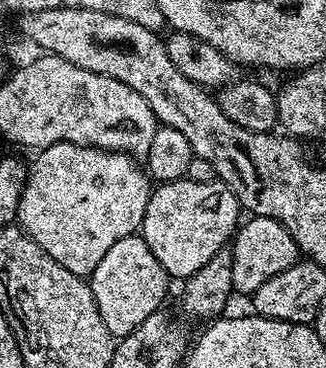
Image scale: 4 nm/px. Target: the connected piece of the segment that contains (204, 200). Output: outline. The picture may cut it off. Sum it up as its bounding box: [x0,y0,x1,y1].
[140,182,240,280]

